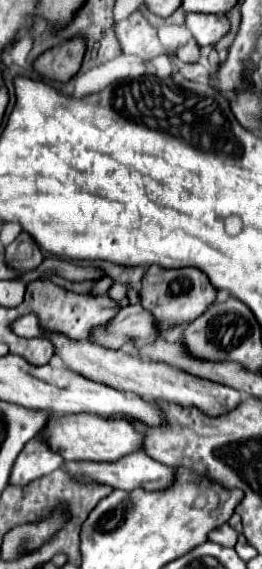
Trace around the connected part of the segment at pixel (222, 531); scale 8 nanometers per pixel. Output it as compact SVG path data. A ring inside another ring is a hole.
M225 523L225 525L221 525L219 529L213 529L213 531L209 533L209 539L211 539L213 543L223 545L223 547L235 547L235 543L237 543L237 533Z

